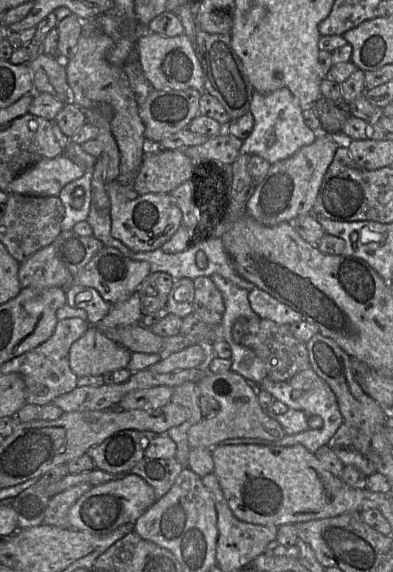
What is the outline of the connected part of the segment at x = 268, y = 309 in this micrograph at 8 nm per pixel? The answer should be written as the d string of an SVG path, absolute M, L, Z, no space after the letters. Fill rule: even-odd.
M258 287L249 291L248 300L252 310L261 318L285 325L291 325L303 320L300 313L279 302Z

